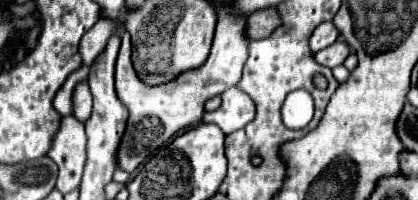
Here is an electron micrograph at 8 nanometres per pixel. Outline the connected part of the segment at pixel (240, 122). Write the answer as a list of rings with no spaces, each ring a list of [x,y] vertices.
[[[230,88],[222,94],[222,106],[216,112],[206,112],[204,122],[214,122],[224,134],[244,128],[256,114],[252,98],[240,88]]]

